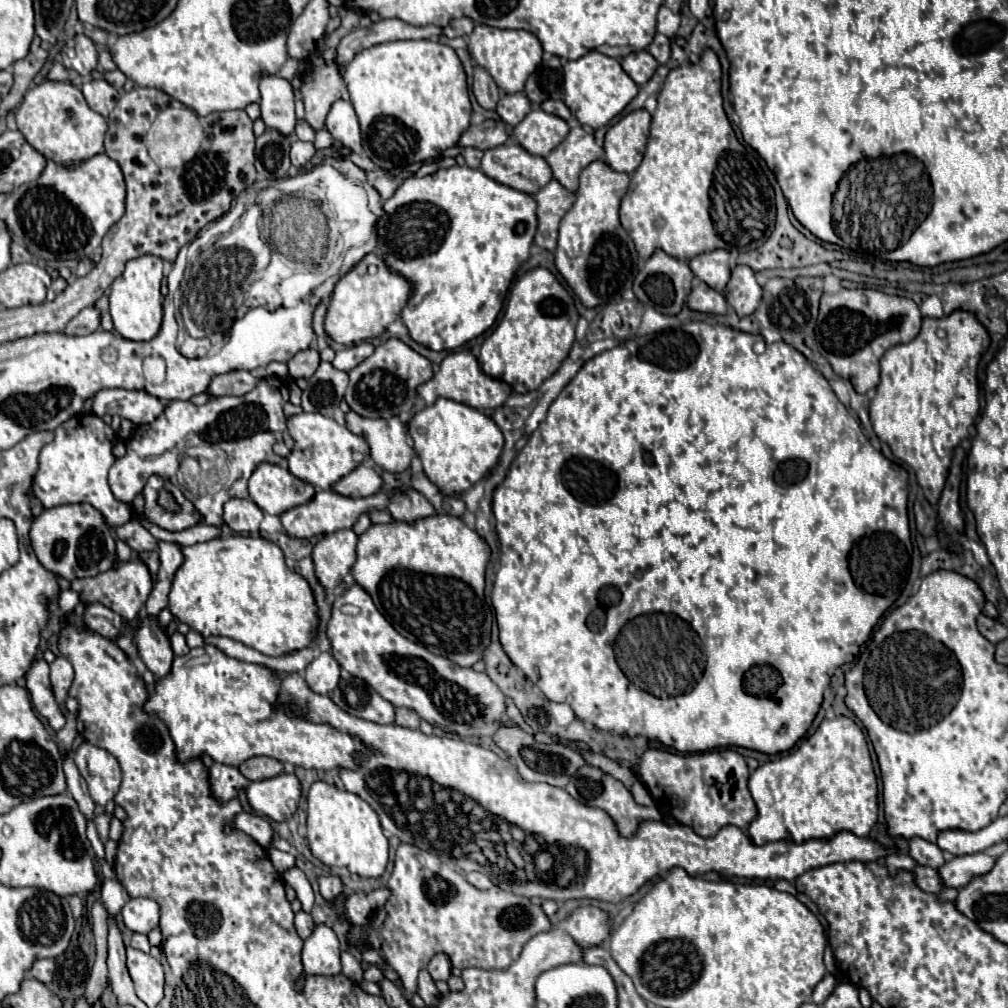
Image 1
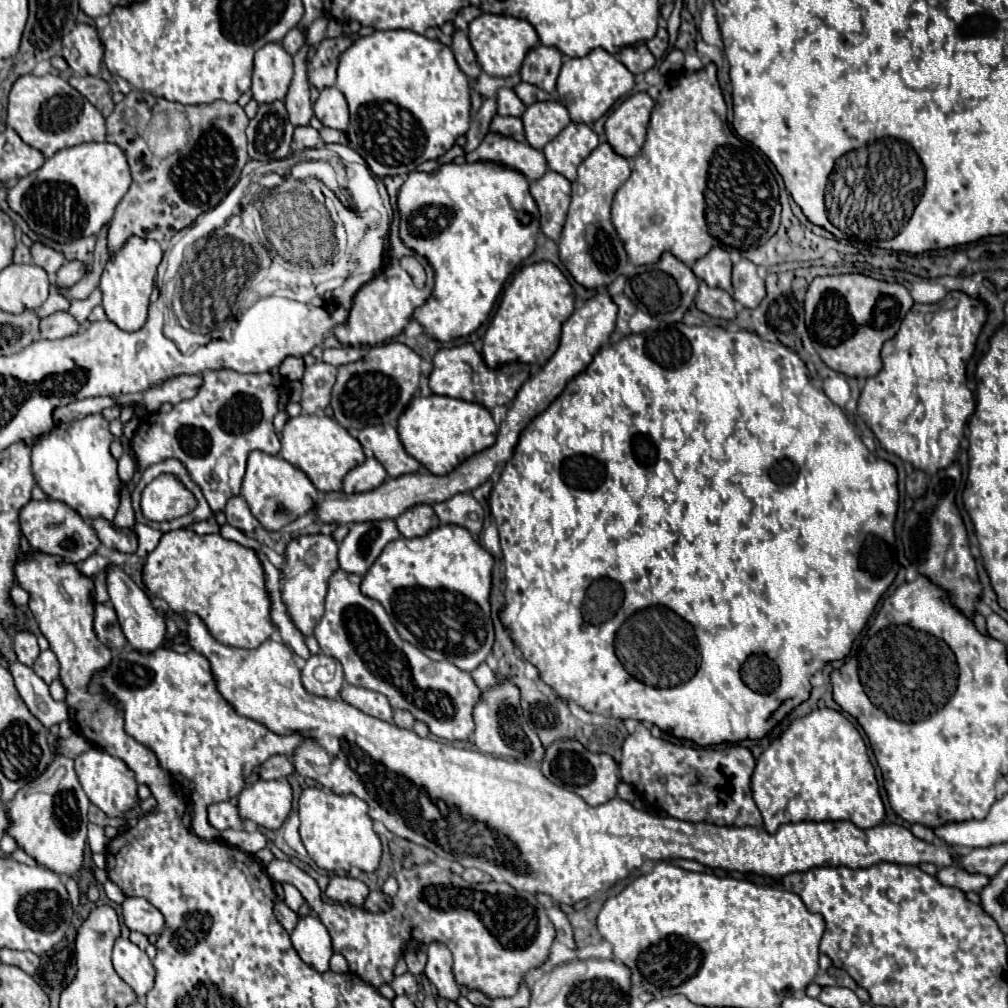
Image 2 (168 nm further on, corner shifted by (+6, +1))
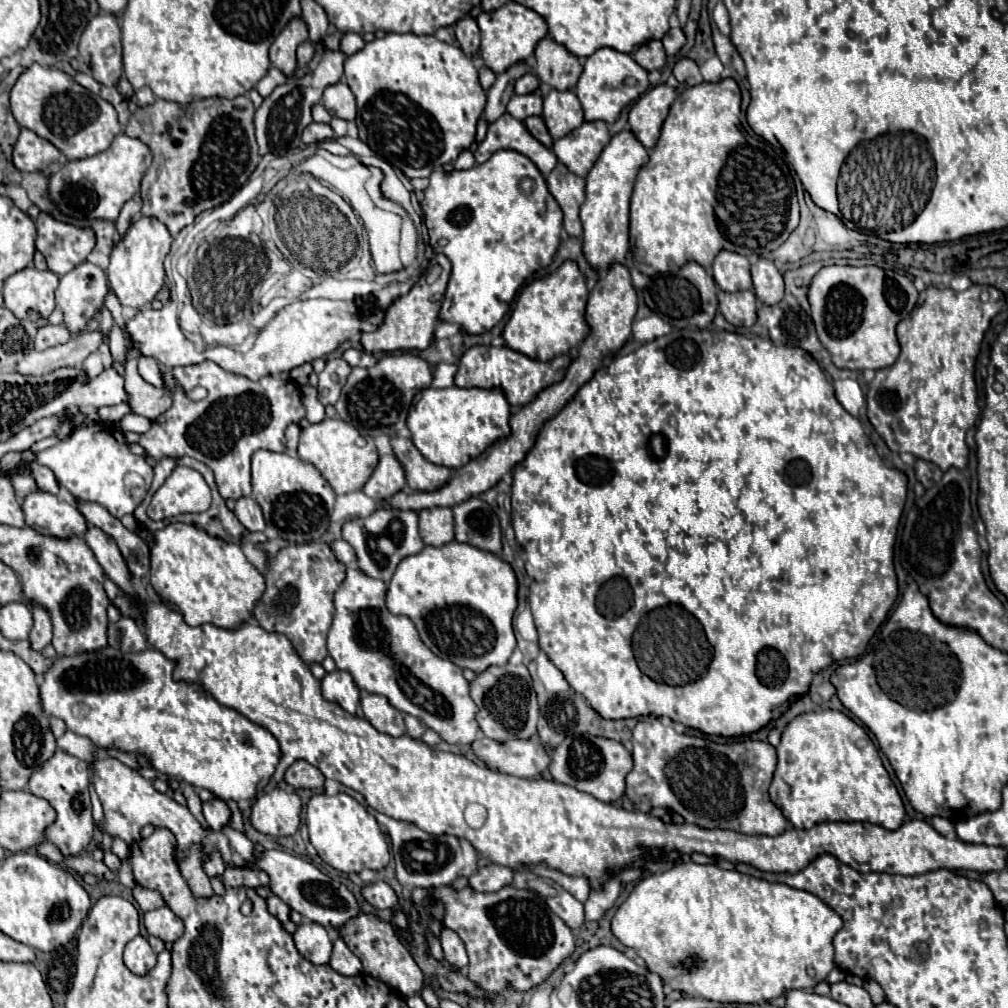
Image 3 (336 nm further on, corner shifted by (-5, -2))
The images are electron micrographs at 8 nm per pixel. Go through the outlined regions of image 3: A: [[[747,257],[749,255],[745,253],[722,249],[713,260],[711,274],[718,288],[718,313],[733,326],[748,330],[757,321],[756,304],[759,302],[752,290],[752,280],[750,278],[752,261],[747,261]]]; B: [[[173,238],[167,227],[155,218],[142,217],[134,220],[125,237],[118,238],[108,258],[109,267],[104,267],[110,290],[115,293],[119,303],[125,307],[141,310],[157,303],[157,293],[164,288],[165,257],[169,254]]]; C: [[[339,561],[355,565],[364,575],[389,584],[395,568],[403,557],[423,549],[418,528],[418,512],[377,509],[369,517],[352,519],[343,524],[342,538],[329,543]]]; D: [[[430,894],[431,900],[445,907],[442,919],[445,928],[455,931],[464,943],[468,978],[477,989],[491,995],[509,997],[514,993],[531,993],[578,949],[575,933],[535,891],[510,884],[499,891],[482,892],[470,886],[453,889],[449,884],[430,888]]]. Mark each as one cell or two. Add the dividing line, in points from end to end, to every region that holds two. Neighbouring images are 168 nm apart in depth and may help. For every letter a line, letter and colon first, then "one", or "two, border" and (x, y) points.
A: two, border (718, 290), (735, 291), (751, 290)
B: one
C: two, border (341, 538), (353, 549), (355, 564)
D: one

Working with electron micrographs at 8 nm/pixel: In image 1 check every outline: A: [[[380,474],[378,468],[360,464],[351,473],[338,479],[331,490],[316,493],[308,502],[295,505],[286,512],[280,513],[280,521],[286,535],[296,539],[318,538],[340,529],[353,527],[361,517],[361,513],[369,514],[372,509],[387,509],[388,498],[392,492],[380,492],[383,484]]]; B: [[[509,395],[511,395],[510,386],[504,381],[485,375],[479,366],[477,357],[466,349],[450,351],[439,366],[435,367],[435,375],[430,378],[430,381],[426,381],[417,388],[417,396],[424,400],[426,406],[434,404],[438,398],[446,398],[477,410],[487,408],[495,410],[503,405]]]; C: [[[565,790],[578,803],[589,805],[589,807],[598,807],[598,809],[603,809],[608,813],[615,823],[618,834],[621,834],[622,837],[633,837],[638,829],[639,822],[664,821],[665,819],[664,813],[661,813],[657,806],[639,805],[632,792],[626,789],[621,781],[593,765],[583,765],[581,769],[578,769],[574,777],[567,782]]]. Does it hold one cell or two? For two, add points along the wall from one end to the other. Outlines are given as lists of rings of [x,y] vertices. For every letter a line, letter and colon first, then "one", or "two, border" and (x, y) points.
A: two, border (330, 490), (354, 498), (362, 498), (380, 492)
B: one
C: one

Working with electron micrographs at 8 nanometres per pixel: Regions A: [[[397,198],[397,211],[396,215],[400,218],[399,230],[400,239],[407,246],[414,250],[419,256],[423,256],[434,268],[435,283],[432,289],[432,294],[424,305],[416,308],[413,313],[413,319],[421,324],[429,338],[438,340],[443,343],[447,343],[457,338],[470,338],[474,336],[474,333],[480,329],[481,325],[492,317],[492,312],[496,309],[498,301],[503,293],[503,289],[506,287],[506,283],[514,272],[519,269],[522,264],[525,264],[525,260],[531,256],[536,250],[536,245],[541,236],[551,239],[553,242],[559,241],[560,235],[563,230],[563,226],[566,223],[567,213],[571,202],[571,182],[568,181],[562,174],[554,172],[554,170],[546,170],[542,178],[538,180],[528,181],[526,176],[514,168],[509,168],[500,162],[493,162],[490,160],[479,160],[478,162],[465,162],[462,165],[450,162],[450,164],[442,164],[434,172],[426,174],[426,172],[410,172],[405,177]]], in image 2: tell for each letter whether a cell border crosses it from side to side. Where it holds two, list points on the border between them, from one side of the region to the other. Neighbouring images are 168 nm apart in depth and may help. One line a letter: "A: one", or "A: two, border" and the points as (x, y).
A: two, border (529, 181), (528, 191), (535, 201), (540, 215), (539, 224), (542, 235)

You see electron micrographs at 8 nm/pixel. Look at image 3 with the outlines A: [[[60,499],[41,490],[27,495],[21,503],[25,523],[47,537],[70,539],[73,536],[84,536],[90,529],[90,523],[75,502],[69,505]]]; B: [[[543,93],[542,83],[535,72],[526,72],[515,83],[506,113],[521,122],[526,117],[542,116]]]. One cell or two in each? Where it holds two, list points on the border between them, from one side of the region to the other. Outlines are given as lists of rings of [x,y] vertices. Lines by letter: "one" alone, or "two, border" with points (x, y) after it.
A: one
B: two, border (542, 89), (535, 89), (526, 94), (514, 94)

